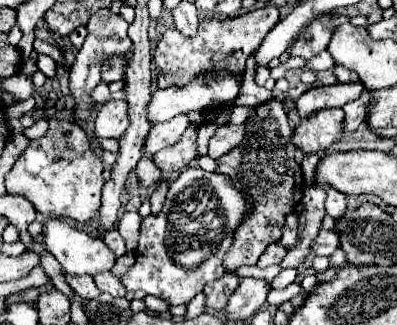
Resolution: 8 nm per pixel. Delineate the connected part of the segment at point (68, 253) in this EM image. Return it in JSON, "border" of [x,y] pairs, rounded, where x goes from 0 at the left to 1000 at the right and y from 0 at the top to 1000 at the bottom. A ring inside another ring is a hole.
{"border":[[[161,674],[121,680],[111,692],[106,717],[111,717],[116,766],[146,797],[161,840],[176,852],[191,852],[191,846],[232,846],[237,852],[242,840],[277,834],[287,803],[292,803],[292,785],[267,760],[267,748],[252,729],[232,729],[232,723],[191,705],[181,686],[171,686]]]}

